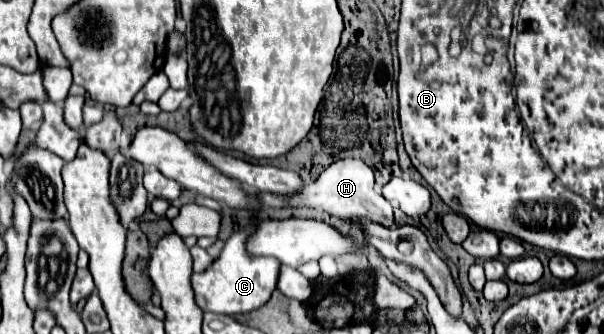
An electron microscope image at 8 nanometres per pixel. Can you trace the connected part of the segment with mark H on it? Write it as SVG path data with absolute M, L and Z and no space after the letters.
M352 157L334 161L328 169L322 171L318 181L304 185L304 189L300 193L296 193L294 197L284 199L284 197L278 197L278 195L260 193L260 203L264 203L266 207L284 207L284 205L312 207L312 209L322 209L322 211L338 215L338 217L346 217L346 219L354 219L354 217L370 219L370 221L376 221L380 225L386 225L386 227L390 227L394 223L392 205L376 189L372 169L362 159L352 159Z

